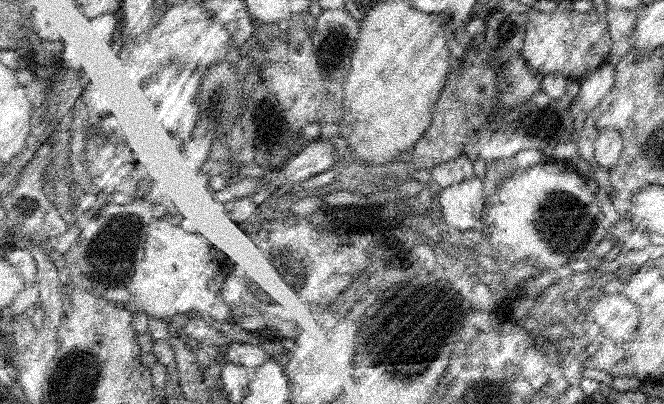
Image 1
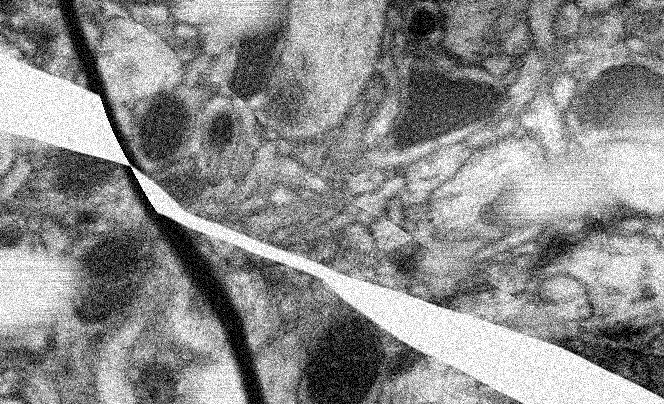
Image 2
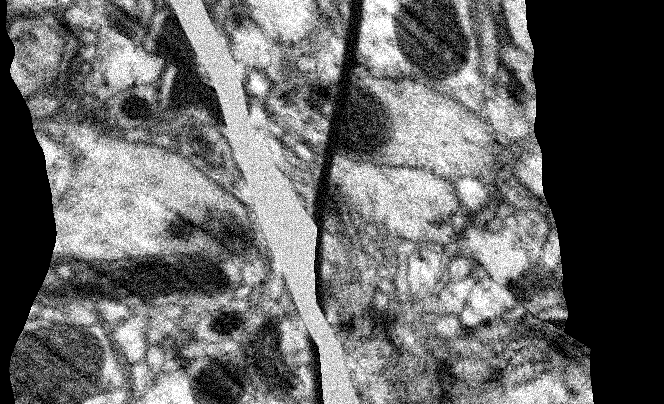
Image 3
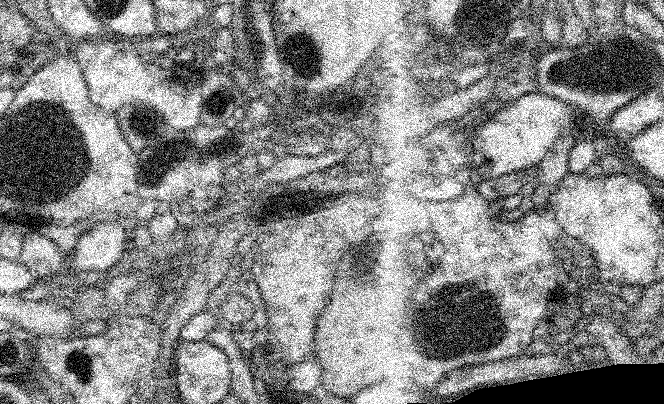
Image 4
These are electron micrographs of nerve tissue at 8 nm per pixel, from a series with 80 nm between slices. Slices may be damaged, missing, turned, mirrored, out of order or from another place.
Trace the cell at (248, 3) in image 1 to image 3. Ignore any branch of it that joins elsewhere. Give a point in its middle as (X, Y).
(129, 336)

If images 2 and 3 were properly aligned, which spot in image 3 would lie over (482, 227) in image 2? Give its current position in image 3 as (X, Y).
(312, 0)

